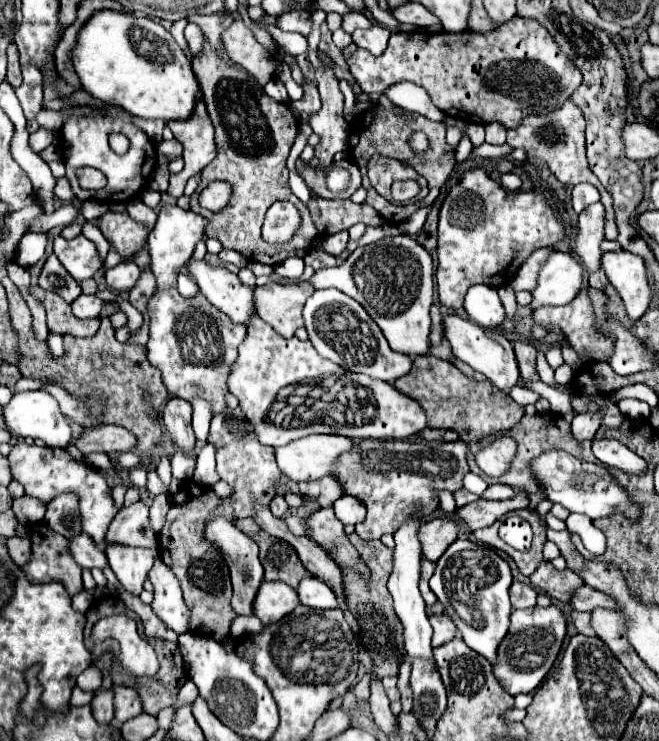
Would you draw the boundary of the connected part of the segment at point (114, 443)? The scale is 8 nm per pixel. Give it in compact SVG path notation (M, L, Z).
M102 425L102 429L84 429L84 433L76 439L74 445L84 455L122 453L134 449L136 437L118 425Z

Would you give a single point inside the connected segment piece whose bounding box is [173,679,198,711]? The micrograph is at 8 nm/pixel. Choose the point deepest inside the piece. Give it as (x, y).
(188, 692)

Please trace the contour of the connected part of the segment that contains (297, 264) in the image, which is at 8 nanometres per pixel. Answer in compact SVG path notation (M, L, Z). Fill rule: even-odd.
M290 257L280 265L274 265L274 271L282 277L302 277L304 273L304 261L300 257Z

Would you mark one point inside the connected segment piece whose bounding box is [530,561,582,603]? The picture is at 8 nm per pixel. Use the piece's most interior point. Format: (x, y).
(557, 584)

